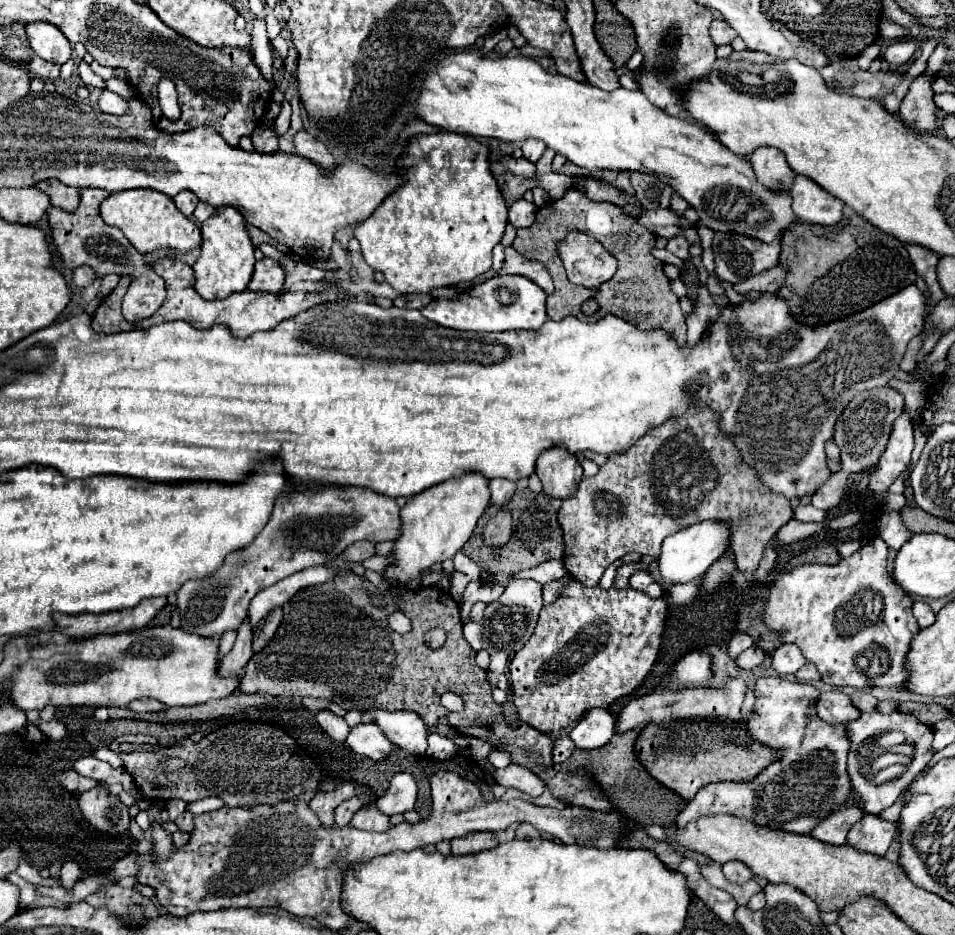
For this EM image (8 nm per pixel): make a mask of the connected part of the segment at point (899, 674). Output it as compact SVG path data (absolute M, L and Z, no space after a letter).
M875 538L839 564L809 564L783 574L771 586L763 620L773 632L783 634L783 642L793 642L801 648L803 656L817 666L825 684L853 688L899 688L909 676L905 662L911 640L921 630L911 614L911 606L913 600L891 582L887 570L887 544L881 538Z

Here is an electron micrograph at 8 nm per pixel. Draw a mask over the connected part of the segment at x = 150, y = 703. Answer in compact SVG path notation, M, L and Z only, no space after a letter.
M140 698L135 700L135 702L131 702L131 704L129 704L129 708L131 708L131 710L135 710L135 712L145 714L145 712L161 712L161 710L165 710L167 706L153 698Z

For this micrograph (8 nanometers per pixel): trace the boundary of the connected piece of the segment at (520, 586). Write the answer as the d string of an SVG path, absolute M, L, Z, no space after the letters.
M513 578L505 592L501 594L499 600L487 604L485 610L485 620L483 624L477 622L467 622L463 628L463 636L469 642L469 646L477 650L487 650L491 654L491 664L489 664L489 684L495 688L499 676L507 672L507 660L523 648L523 644L531 638L533 628L537 624L537 616L541 610L541 592L543 584L537 580L523 580L523 578Z

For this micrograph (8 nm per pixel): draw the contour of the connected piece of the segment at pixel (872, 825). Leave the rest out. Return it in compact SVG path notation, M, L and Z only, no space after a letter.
M867 814L863 820L859 820L847 836L847 842L861 850L861 852L869 852L875 856L885 856L885 852L889 850L893 836L895 836L897 826L891 822L881 820L879 816Z

